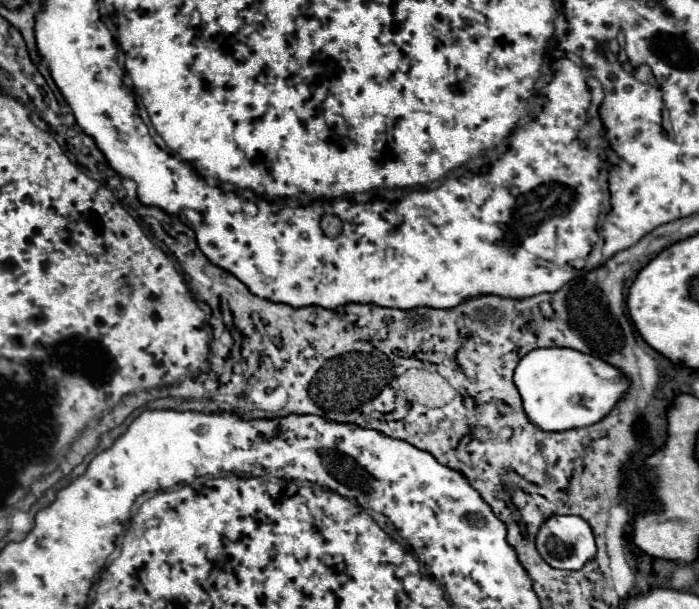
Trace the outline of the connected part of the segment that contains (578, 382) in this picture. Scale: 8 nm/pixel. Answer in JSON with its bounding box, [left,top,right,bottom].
[515,348,631,432]

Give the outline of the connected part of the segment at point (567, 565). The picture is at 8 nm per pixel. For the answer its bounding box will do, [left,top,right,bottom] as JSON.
[537,516,595,570]

